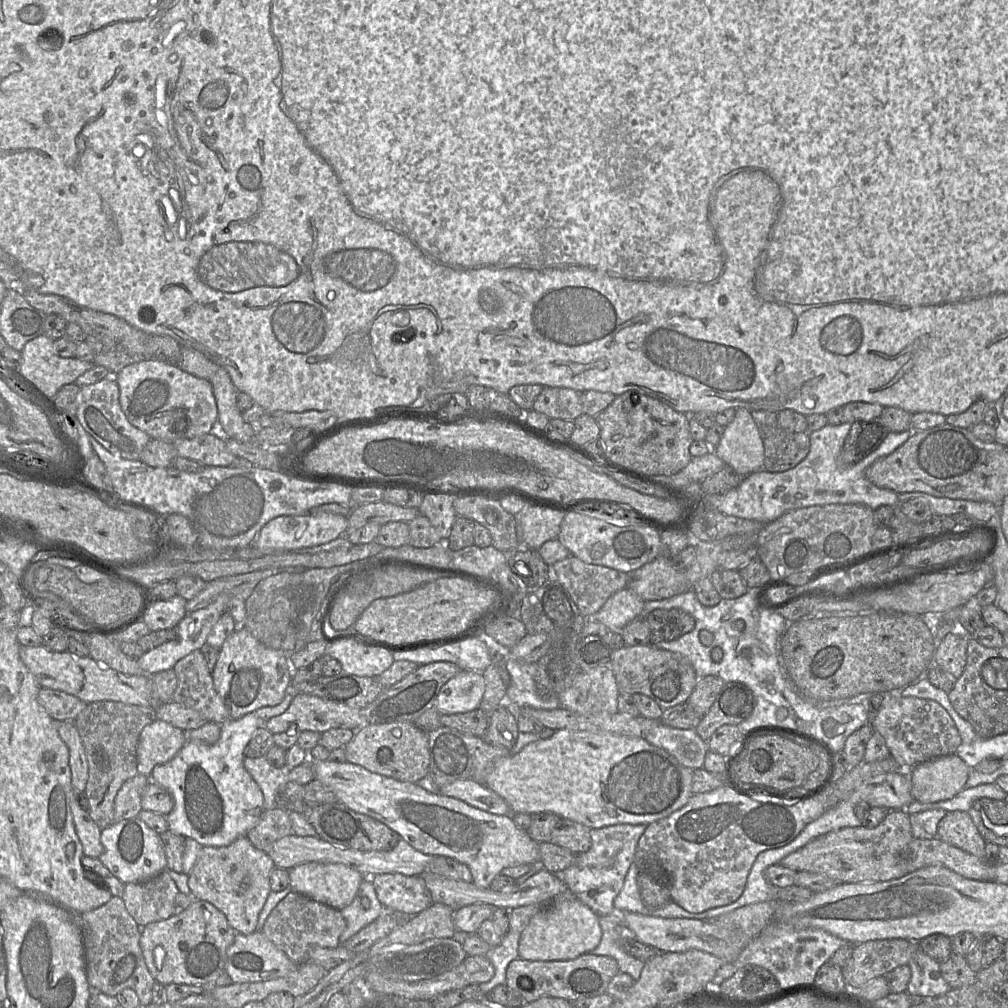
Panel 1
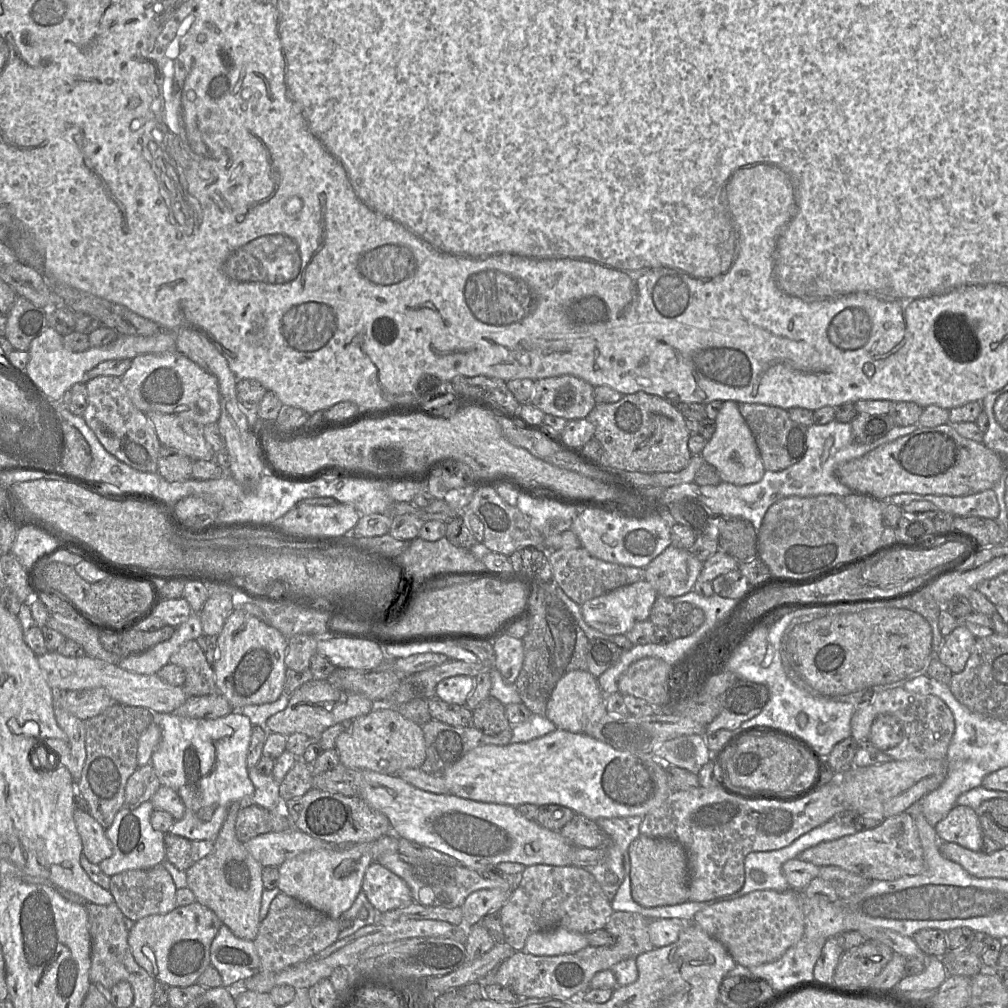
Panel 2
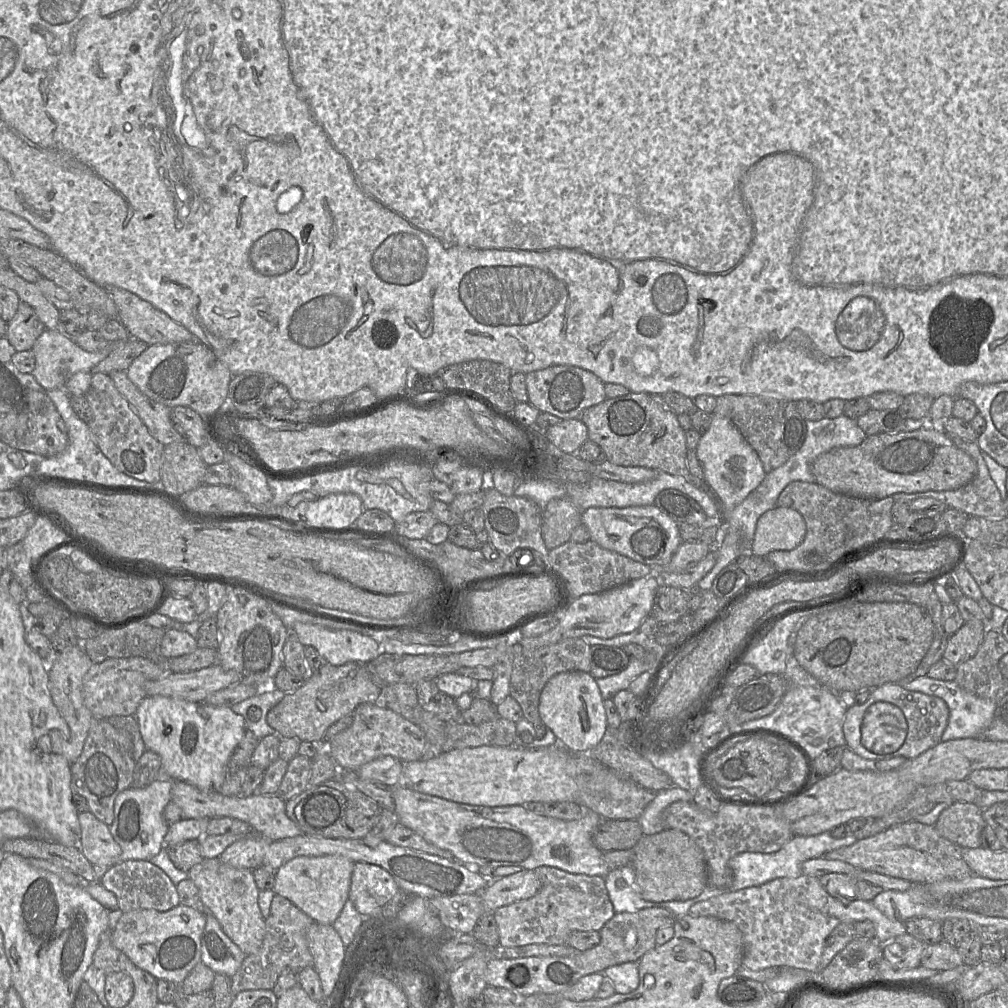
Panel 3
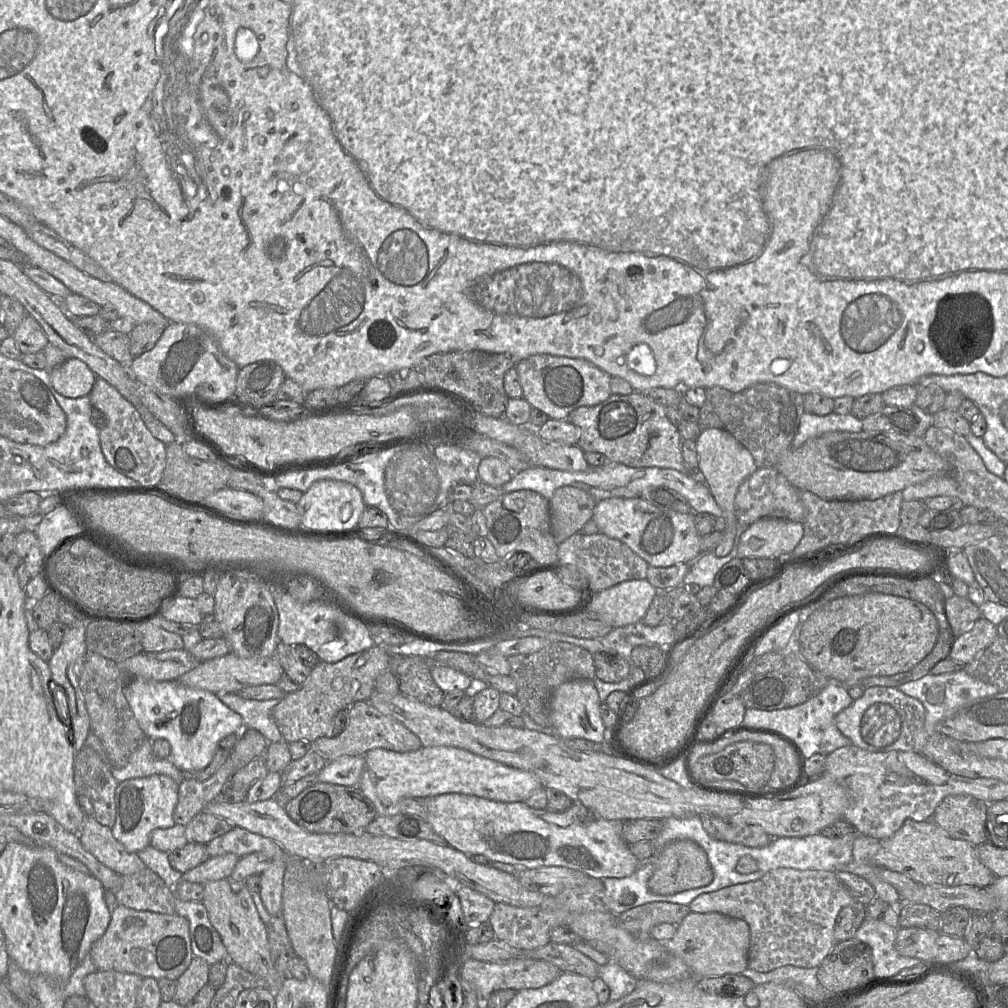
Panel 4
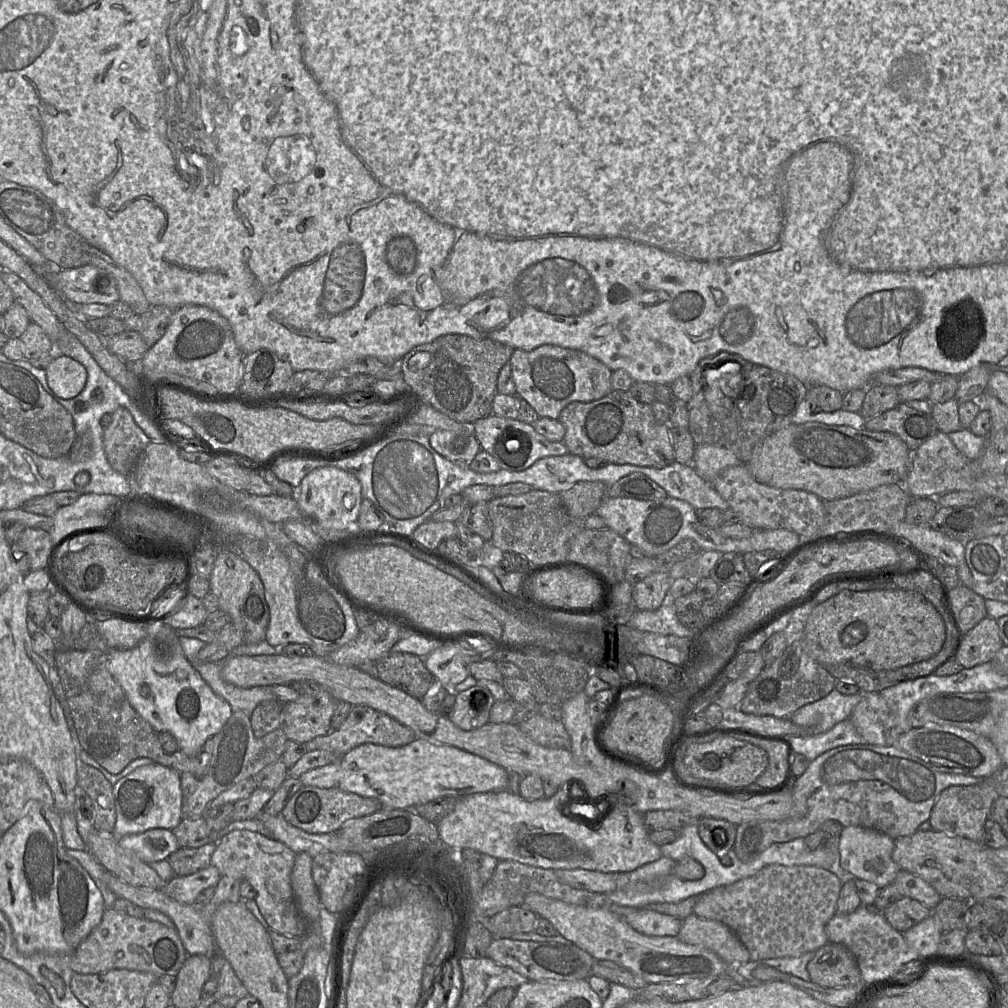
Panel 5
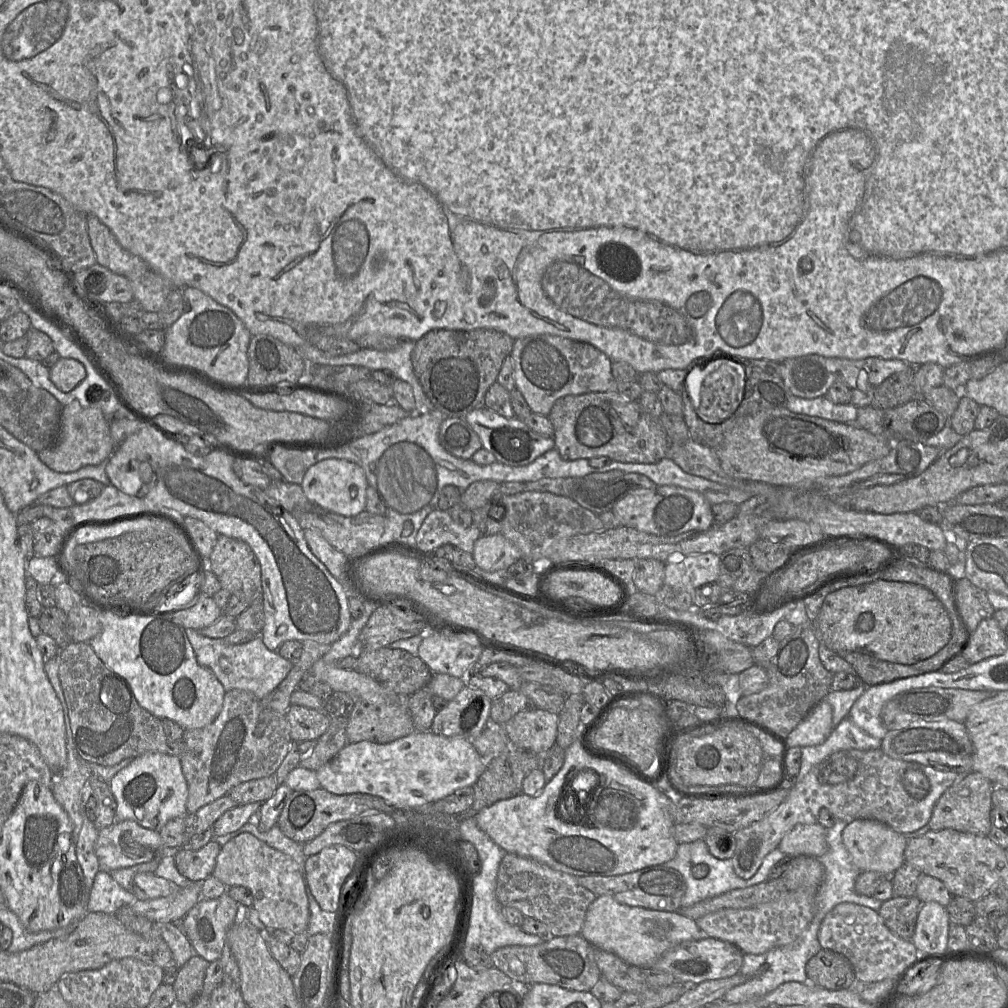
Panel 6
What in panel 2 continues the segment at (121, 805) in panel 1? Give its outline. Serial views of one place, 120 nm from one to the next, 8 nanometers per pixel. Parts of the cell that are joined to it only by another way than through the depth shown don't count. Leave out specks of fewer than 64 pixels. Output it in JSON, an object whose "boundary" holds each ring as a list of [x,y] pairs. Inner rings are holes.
{"boundary":[[[152,763],[140,766],[129,777],[125,788],[125,805],[135,808],[151,800],[161,786]]]}

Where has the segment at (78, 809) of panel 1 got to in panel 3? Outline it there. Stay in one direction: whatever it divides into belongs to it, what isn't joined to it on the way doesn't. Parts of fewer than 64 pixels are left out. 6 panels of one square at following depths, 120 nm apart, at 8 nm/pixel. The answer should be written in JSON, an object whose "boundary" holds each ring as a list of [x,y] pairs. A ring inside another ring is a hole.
{"boundary":[[[90,811],[79,813],[81,827],[79,848],[92,865],[112,867],[120,862],[121,847],[113,838],[110,827]]]}

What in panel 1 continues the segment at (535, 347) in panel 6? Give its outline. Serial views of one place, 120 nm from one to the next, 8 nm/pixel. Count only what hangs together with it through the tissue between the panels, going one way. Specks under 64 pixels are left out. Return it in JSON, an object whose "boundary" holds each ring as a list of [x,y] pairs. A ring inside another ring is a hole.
{"boundary":[[[544,387],[535,399],[532,409],[550,419],[574,421],[583,414],[581,394],[566,387]]]}

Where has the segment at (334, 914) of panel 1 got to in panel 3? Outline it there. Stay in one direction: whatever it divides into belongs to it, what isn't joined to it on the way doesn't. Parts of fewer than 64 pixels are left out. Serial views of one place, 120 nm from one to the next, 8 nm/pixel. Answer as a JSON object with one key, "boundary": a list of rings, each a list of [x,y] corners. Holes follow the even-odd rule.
{"boundary":[[[276,894],[271,903],[270,914],[265,918],[265,936],[258,952],[247,955],[239,970],[231,977],[233,996],[246,990],[272,990],[280,974],[290,969],[295,974],[306,967],[313,967],[306,931],[314,920],[287,898]]]}

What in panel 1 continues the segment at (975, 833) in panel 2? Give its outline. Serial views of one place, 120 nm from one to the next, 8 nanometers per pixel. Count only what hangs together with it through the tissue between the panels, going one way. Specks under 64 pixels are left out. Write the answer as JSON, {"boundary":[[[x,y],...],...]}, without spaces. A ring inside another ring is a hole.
{"boundary":[[[949,811],[938,824],[937,836],[980,859],[985,855],[985,839],[967,811]]]}

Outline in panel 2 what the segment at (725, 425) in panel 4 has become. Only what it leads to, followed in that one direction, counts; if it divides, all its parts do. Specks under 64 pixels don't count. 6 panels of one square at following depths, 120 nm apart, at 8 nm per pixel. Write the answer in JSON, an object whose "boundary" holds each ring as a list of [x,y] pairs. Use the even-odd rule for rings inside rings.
{"boundary":[[[738,403],[738,409],[754,436],[766,471],[781,471],[804,457],[807,450],[807,427],[794,422],[787,410],[754,403]]]}

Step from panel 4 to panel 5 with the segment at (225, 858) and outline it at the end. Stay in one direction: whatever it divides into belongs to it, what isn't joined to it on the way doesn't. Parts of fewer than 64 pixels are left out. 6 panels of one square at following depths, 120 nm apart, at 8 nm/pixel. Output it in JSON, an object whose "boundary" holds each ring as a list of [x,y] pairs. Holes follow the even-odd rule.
{"boundary":[[[213,865],[201,869],[188,876],[176,876],[165,883],[162,892],[179,903],[195,904],[198,895],[208,887],[217,886],[221,874]]]}

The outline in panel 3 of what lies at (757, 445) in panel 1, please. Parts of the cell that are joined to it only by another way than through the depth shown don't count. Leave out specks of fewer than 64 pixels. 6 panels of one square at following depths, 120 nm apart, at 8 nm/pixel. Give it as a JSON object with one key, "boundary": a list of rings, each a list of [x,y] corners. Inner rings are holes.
{"boundary":[[[711,415],[711,425],[704,433],[695,449],[698,459],[704,468],[704,482],[720,502],[721,517],[725,510],[732,510],[741,503],[764,479],[766,473],[757,452],[749,445],[740,431],[727,418]]]}

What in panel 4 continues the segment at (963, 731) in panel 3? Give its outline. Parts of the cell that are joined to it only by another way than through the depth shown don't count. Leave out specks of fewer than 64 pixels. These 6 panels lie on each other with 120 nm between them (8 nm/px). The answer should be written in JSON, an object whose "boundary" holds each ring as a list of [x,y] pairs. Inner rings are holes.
{"boundary":[[[964,669],[940,675],[927,674],[918,680],[900,685],[898,689],[904,694],[918,699],[923,704],[925,708],[925,730],[928,737],[938,733],[938,723],[954,716],[960,709],[977,699],[999,693],[996,686],[973,678]]]}

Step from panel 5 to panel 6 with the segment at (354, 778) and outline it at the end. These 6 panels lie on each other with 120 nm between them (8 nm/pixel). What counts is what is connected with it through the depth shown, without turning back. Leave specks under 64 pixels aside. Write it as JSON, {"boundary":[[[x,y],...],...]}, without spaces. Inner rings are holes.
{"boundary":[[[427,730],[414,731],[385,744],[367,740],[347,743],[316,774],[321,788],[336,795],[365,793],[380,797],[395,807],[419,807],[443,799],[460,788],[473,786],[485,769],[486,760],[474,748],[471,740],[464,737],[446,737]]]}

